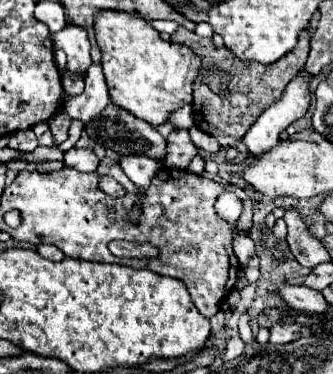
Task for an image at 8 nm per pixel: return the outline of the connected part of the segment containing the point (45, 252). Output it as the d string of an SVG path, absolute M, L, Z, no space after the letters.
M39 245L37 251L39 251L41 257L45 257L45 259L49 259L49 261L61 261L61 259L65 257L65 255L63 255L57 247L53 247L53 245Z

